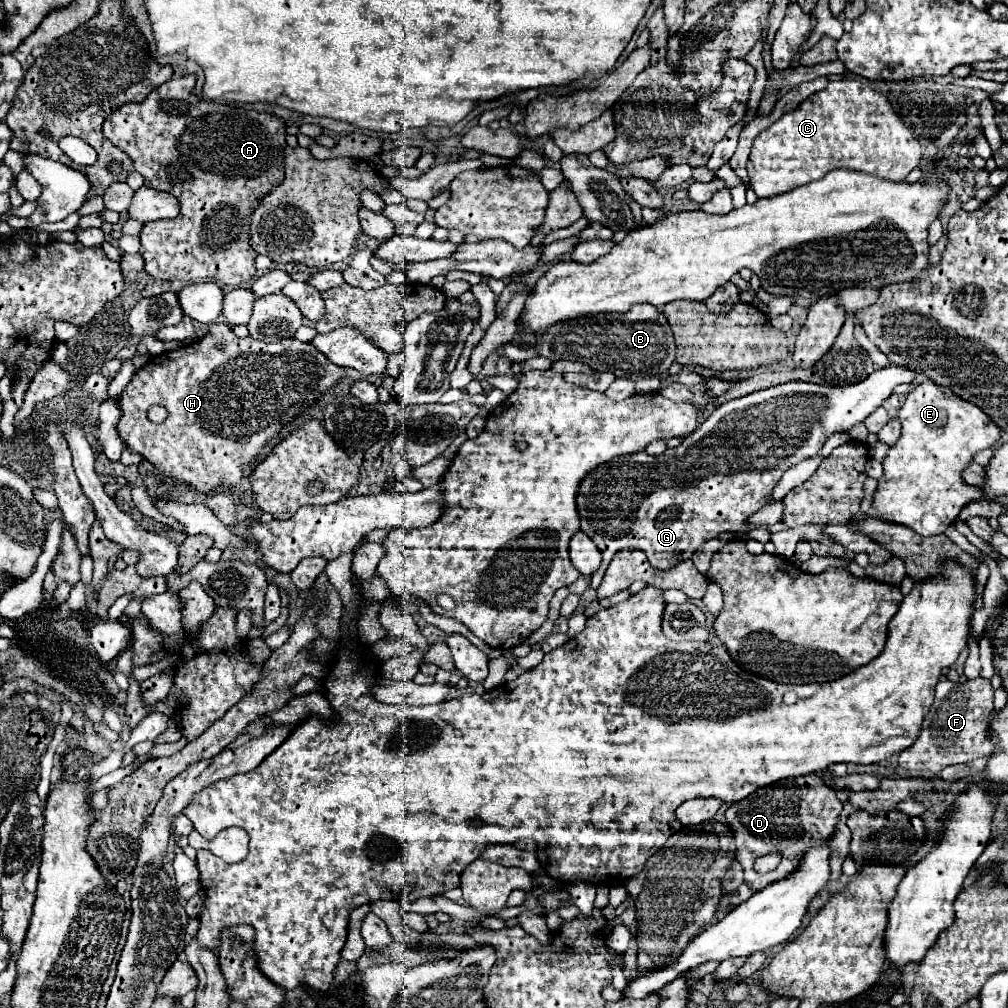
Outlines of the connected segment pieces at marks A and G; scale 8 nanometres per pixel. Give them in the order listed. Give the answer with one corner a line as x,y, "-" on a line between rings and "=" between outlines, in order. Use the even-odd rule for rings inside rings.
183,76
183,78
173,78
169,82
165,82
163,86
159,86
157,90
153,90
143,102
127,102
121,108
117,108
113,114
109,114
103,122
103,134
105,138
109,138
113,144
117,144
123,152
127,152
135,164
135,170
145,178
145,186
149,188
157,188
163,192
169,192
173,196
179,198
181,202
181,214
175,220
163,220
163,222
147,222
141,230
141,256
145,260
145,272
151,274
157,280
185,280
185,282
215,282
215,284
229,284
229,286
239,286
247,280
251,280
255,276
255,258
257,252
251,248
251,216
257,210
257,206
261,204
261,200
283,182
285,176
285,164
283,164
283,150
287,146
285,142
285,124
281,118
271,116
271,114
263,114
263,112
255,112
255,110
245,110
245,108
237,108
231,104
223,104
223,102
207,102
201,100
199,96
195,96
195,76
=
889,364
877,368
863,382
851,386
827,386
811,382
787,382
767,390
757,390
753,394
729,400
721,404
709,418
677,448
667,448
669,458
653,458
645,452
629,454
625,458
615,458
613,462
599,466
581,482
581,492
577,494
577,508
581,514
581,530
593,538
597,548
603,552
601,568
591,576
591,588
599,588
603,574
615,552
623,548
645,550
647,560
659,568
667,570
681,560
691,558
695,550
705,540
715,538
719,532
741,532
747,528
747,518
769,504
769,494
781,480
783,472
801,460
815,458
823,448
825,440
835,432
847,432
857,422
863,422
873,414
891,394
893,388
903,382
913,382
917,374
905,366
-
603,468
611,470
633,470
629,476
629,486
633,478
633,488
629,490
603,490

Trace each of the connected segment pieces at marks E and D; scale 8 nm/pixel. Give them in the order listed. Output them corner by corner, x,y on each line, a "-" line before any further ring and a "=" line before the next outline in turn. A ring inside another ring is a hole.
933,380
917,384
907,394
897,416
903,422
901,438
883,460
885,478
877,486
873,508
867,516
909,526
921,536
941,534
967,502
983,498
983,490
965,484
963,470
977,452
999,444
1001,428
979,406
=
819,774
769,784
765,788
755,790
747,798
731,804
725,810
725,820
739,838
735,858
745,868
745,882
749,882
753,890
761,890
761,886
767,886
777,878
785,878
785,874
789,874
789,870
797,866
797,858
801,858
799,854
809,850
809,846
815,846
821,838
833,836
841,808
843,804
837,800
835,792
829,786
825,786
-
769,852
781,852
783,862
767,874
755,872
753,870
755,858

